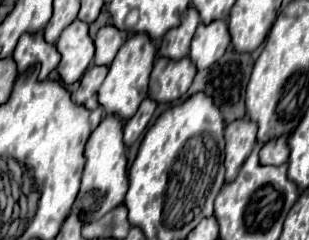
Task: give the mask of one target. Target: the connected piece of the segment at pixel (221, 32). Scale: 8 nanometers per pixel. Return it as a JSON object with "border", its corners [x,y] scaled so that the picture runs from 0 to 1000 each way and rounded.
{"border":[[[689,83],[676,100],[644,92],[644,117],[631,125],[631,150],[618,167],[618,217],[612,217],[638,292],[676,283],[696,250],[709,250],[709,233],[722,233],[741,175],[748,175],[748,150],[728,83]]]}

